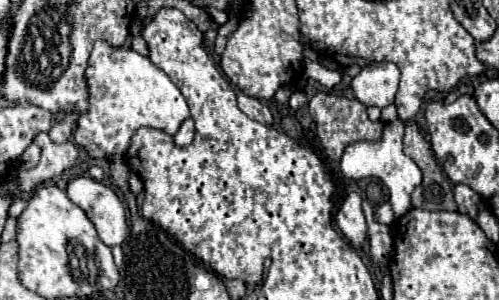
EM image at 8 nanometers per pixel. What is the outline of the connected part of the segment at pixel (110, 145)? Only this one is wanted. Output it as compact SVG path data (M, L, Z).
M98 40L88 58L86 84L90 106L78 120L74 142L92 158L124 154L132 132L142 126L162 128L168 134L176 134L178 122L190 116L188 104L178 86L146 56L126 46L112 46L106 40Z

